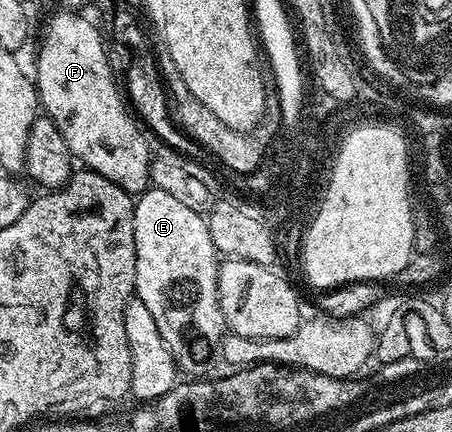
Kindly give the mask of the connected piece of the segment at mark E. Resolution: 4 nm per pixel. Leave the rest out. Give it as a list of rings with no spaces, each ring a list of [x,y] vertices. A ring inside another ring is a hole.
[[[150,186],[136,196],[134,207],[134,273],[131,284],[135,297],[147,305],[155,329],[167,345],[173,362],[182,372],[197,371],[201,367],[204,355],[214,354],[227,328],[225,318],[219,305],[219,289],[217,288],[217,269],[219,256],[211,241],[209,224],[206,216],[195,209],[187,209],[171,193],[163,193],[163,189]]]

